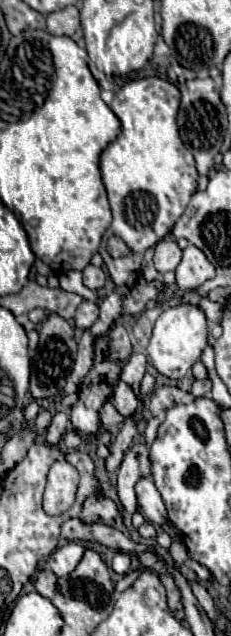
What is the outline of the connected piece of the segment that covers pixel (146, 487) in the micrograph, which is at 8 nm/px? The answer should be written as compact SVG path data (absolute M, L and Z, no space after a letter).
M143 477L141 481L137 481L135 491L137 491L139 507L141 507L143 515L147 517L147 521L151 521L153 525L167 523L167 507L165 507L165 503L161 499L161 493L153 485L153 479Z

